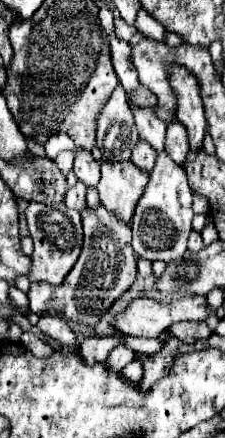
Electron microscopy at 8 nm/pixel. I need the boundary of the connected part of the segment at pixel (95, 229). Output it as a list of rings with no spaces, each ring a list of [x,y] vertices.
[[[98,205],[94,211],[90,207],[82,209],[82,225],[84,245],[74,271],[70,271],[70,275],[66,275],[58,287],[50,287],[50,283],[30,285],[28,299],[32,313],[58,313],[66,319],[94,325],[104,315],[104,311],[134,283],[138,255],[130,243],[130,225],[118,223],[118,219],[114,219],[114,215],[110,215],[110,211],[106,211],[102,205]]]

